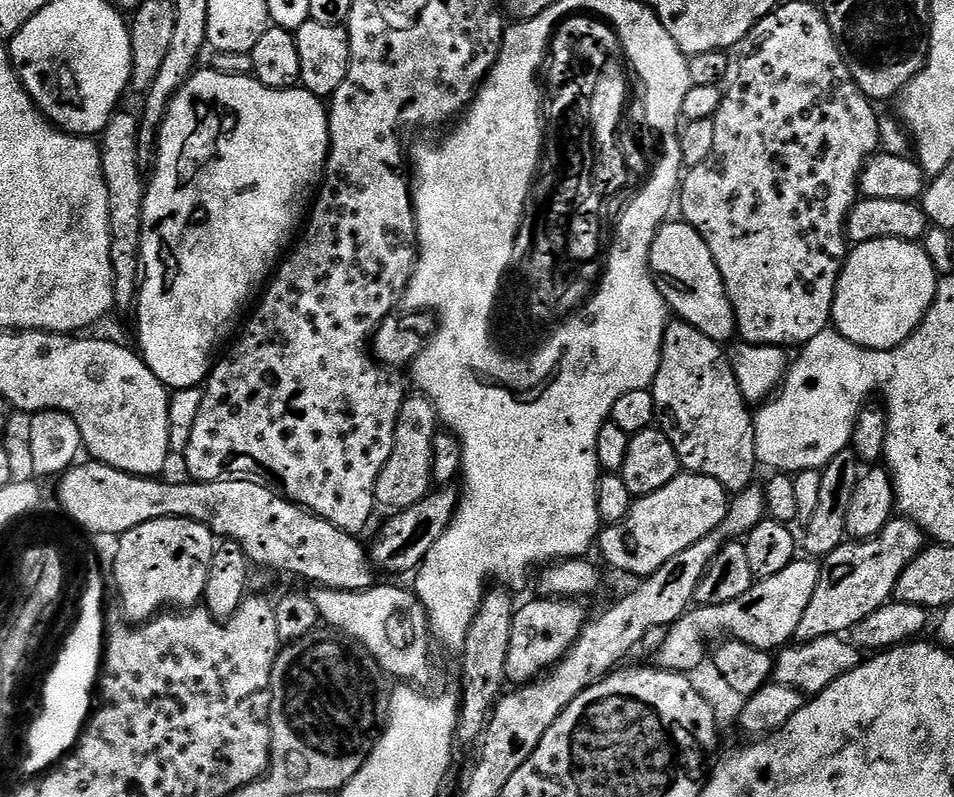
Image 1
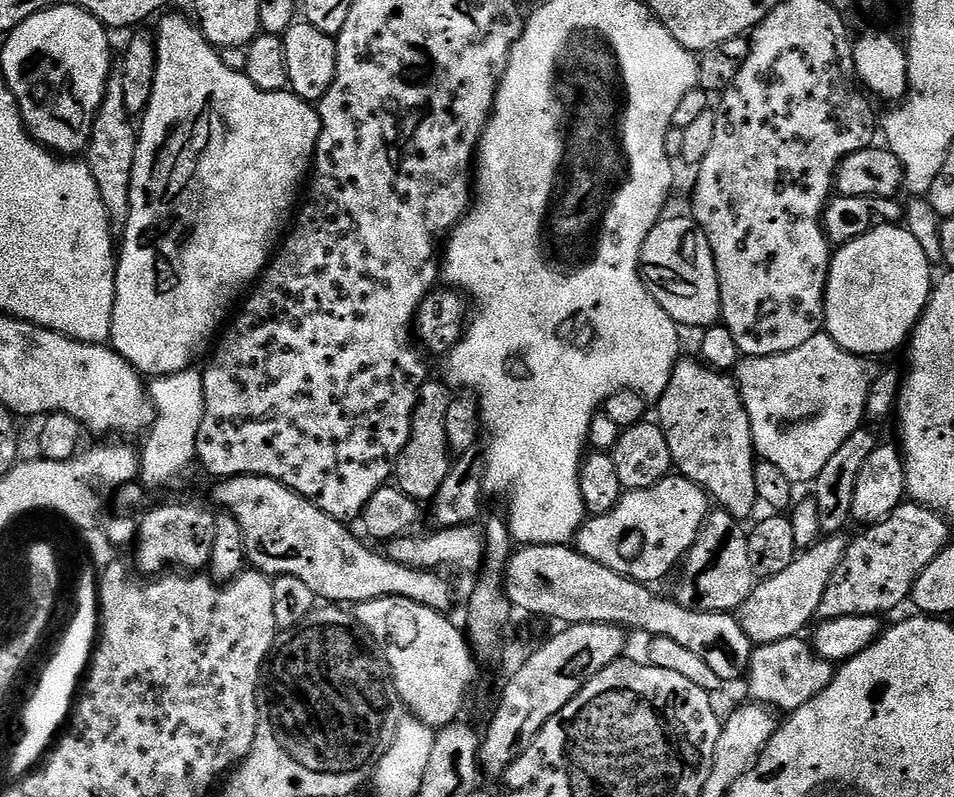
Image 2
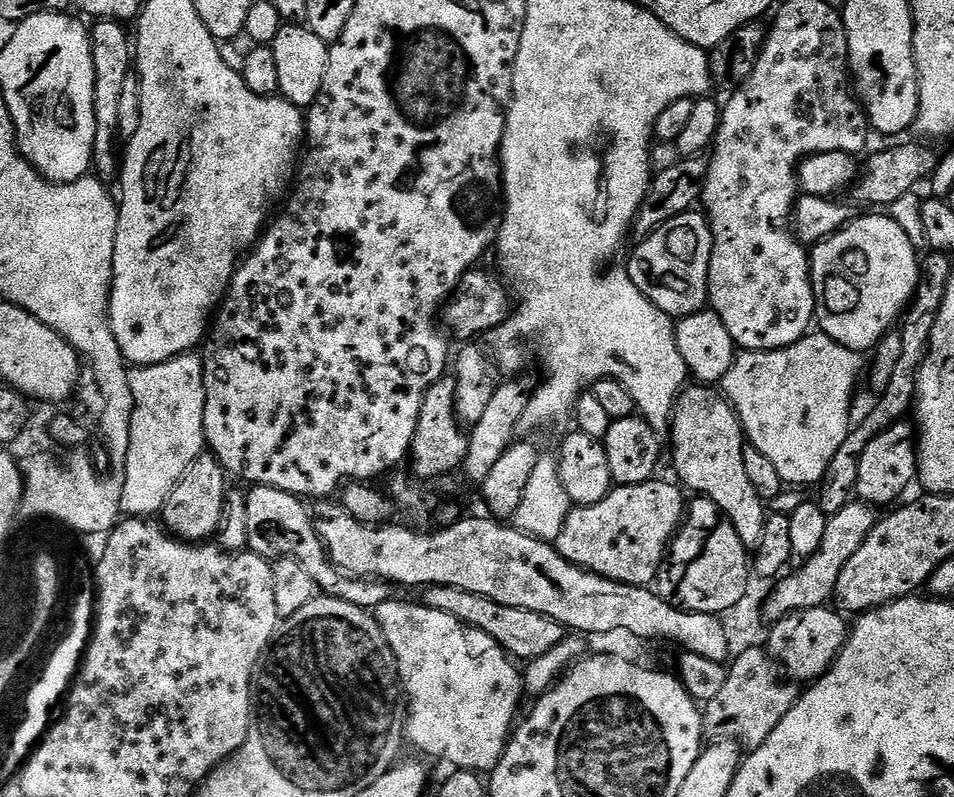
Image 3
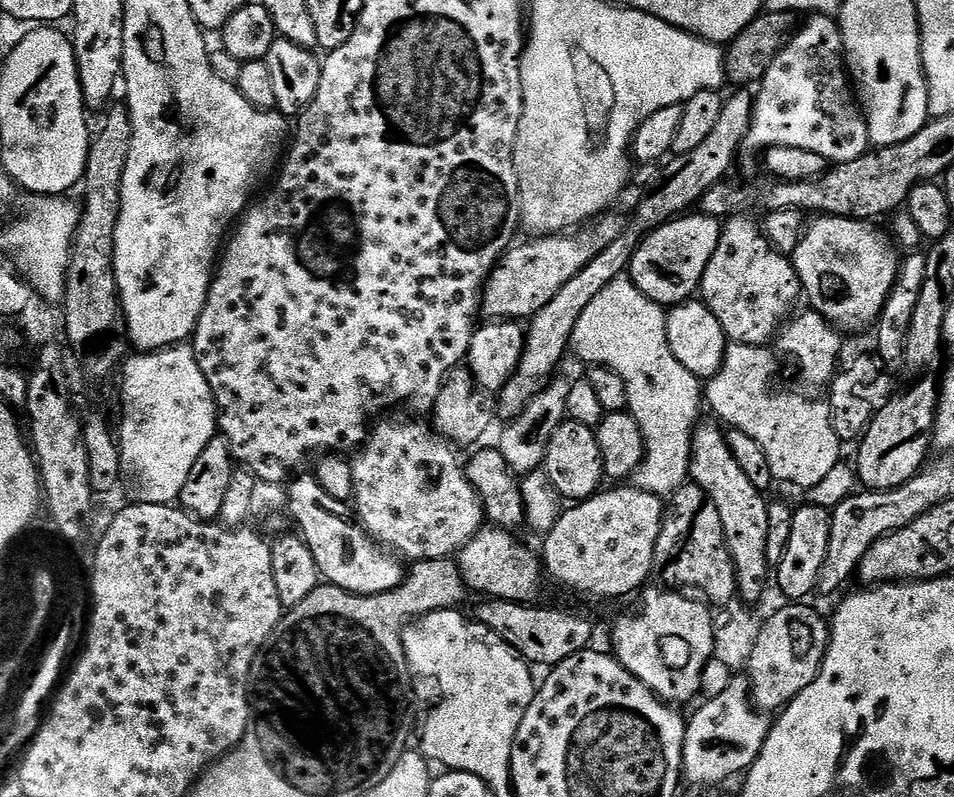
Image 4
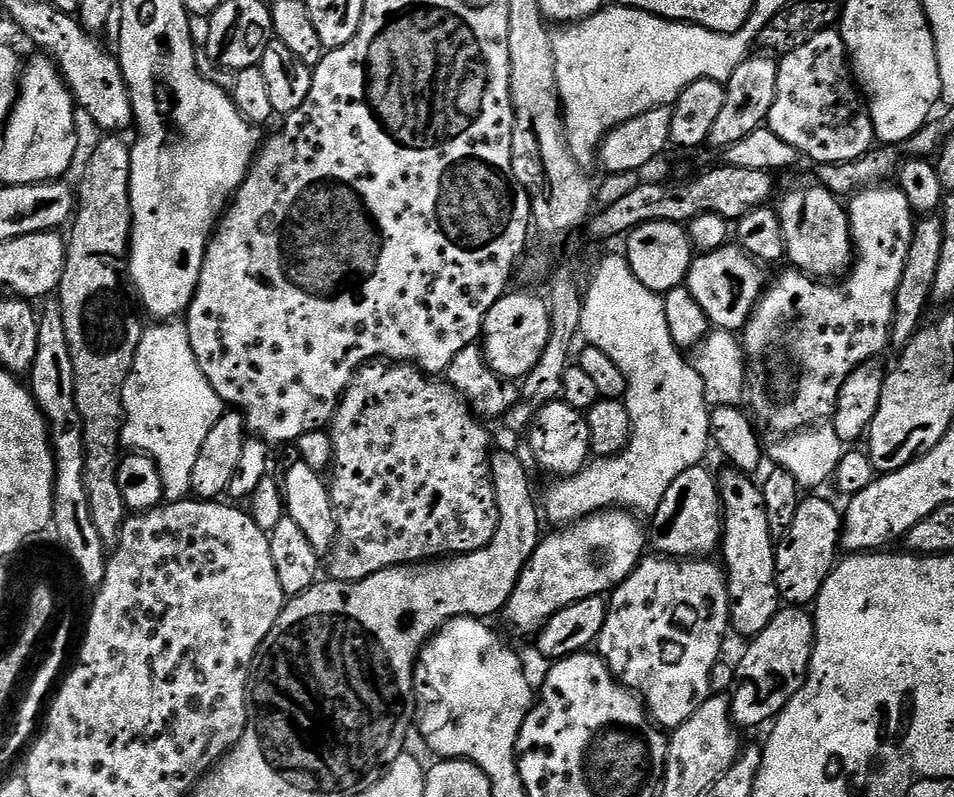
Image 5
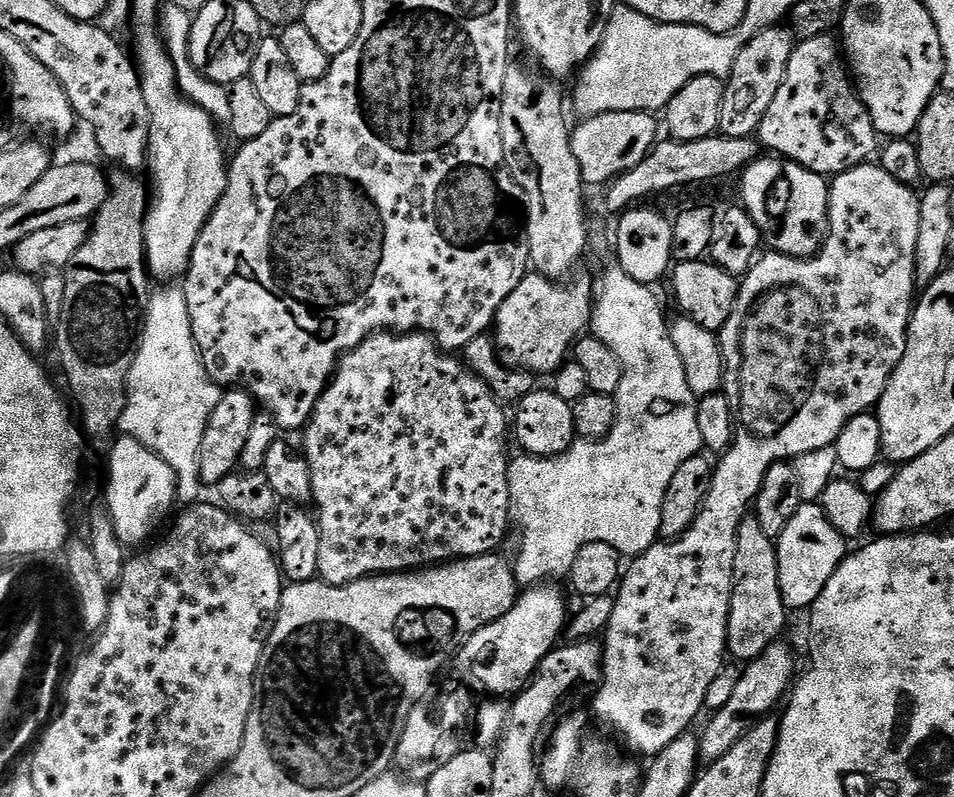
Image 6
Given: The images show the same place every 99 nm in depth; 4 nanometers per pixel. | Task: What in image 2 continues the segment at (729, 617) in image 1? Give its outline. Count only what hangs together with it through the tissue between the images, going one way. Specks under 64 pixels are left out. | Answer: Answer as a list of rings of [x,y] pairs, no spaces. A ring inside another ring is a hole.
[[[844,534],[824,536],[811,548],[801,551],[796,560],[790,562],[786,570],[782,570],[782,574],[759,581],[753,587],[744,605],[738,609],[742,630],[746,630],[753,645],[769,644],[782,638],[800,636],[803,628],[808,623],[813,623],[818,606],[822,602],[822,594],[826,594],[826,586],[848,549],[850,540],[846,537]]]

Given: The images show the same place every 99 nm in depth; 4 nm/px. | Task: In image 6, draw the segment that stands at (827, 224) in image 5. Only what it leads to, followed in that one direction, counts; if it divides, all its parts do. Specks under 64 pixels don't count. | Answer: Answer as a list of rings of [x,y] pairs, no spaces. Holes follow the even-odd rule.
[[[757,158],[744,169],[742,175],[739,177],[740,180],[740,196],[743,207],[746,209],[749,216],[752,217],[752,221],[758,226],[763,243],[767,245],[773,252],[780,252],[783,256],[814,256],[819,252],[820,248],[824,244],[824,237],[828,235],[828,189],[830,187],[827,179],[823,180],[819,171],[811,168],[805,168],[796,163],[795,159],[780,159],[772,158],[776,160],[764,160],[765,158]]]

